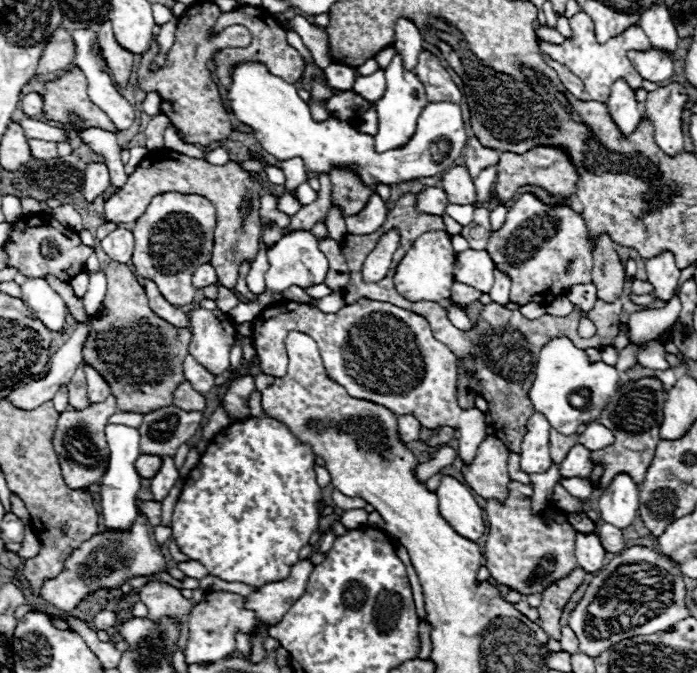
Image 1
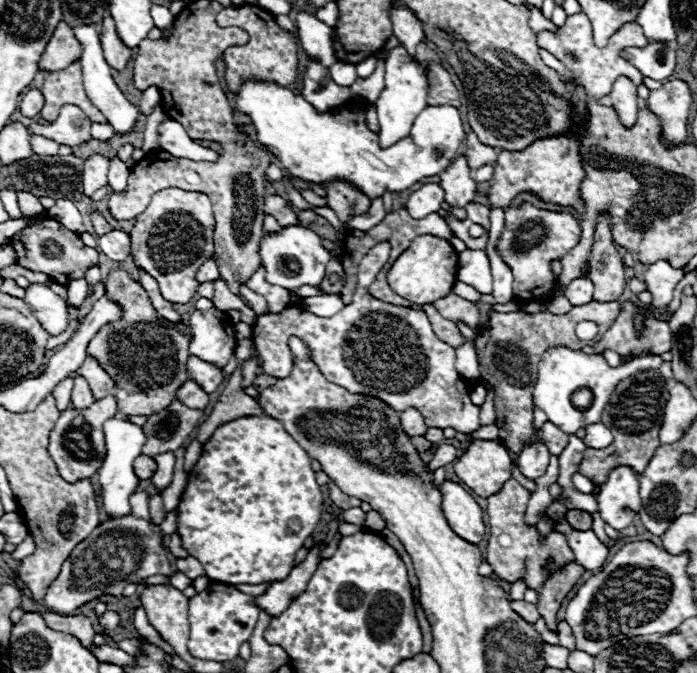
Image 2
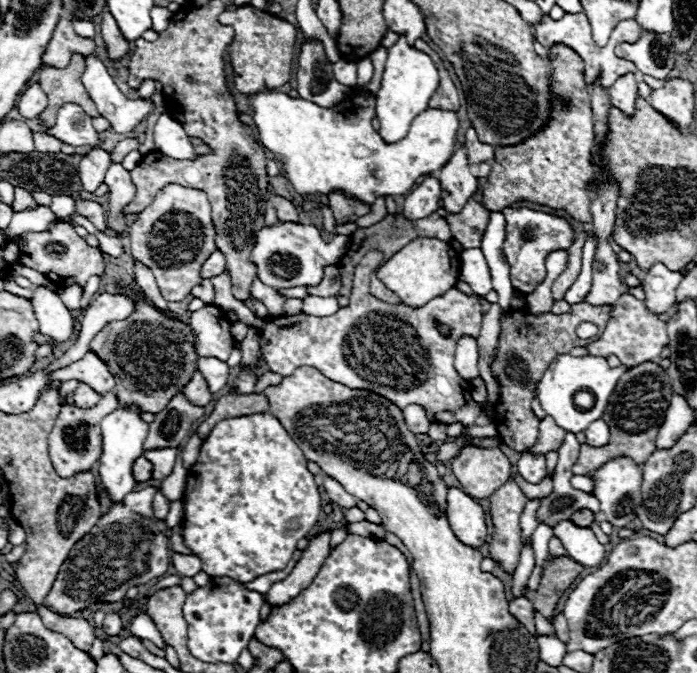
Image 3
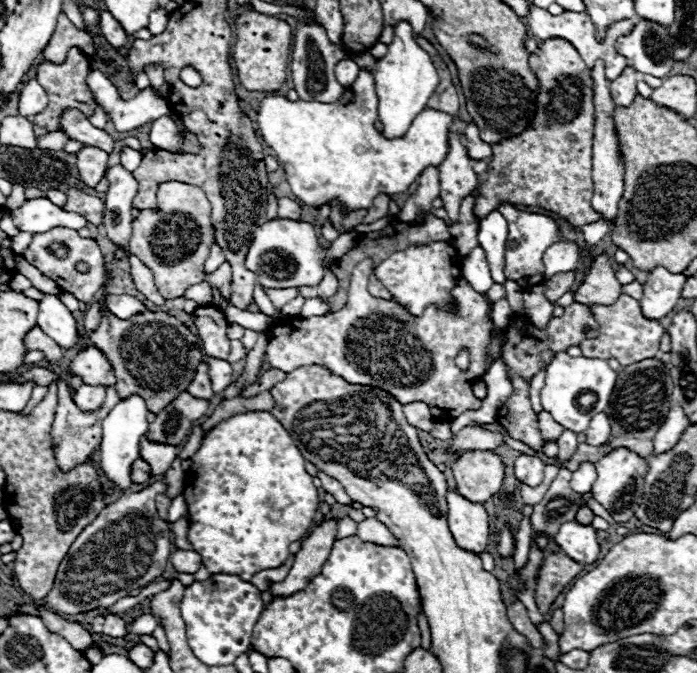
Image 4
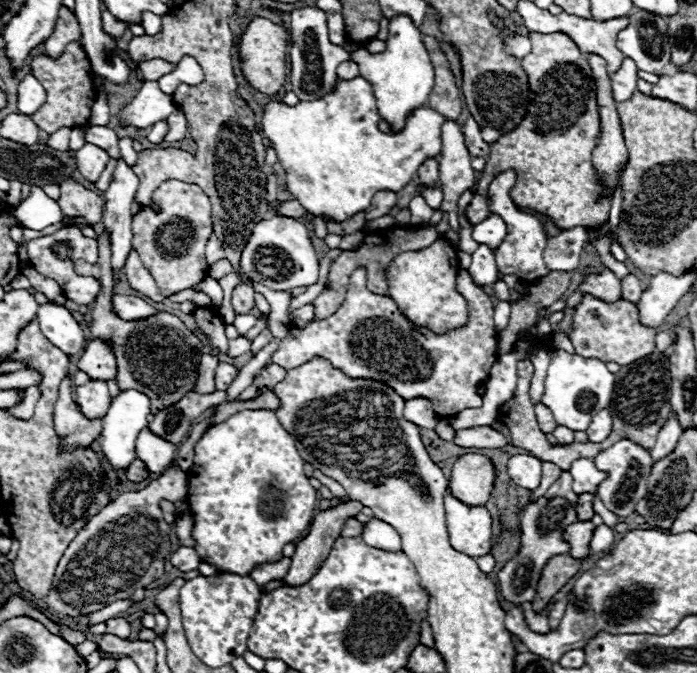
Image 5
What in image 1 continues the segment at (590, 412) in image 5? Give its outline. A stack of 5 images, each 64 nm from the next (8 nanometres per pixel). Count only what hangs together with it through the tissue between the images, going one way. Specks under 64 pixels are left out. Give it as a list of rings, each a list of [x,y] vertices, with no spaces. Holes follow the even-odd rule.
[[[552,338],[544,344],[538,364],[536,364],[536,380],[530,388],[530,400],[534,406],[534,412],[540,412],[546,416],[550,426],[558,432],[564,432],[566,436],[574,434],[576,430],[576,408],[568,406],[564,408],[564,390],[616,390],[616,384],[620,380],[620,372],[614,366],[608,366],[604,362],[590,362],[586,352],[576,348],[572,340],[568,338]],[[652,340],[648,342],[646,346],[640,348],[638,352],[638,360],[642,366],[648,366],[648,368],[656,368],[656,370],[666,370],[670,368],[670,364],[666,362],[666,350],[660,342]],[[574,414],[572,422],[570,416]]]

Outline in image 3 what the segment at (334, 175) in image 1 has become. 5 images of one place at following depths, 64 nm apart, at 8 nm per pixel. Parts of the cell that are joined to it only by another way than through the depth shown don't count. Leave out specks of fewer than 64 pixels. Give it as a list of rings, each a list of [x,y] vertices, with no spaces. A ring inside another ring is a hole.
[[[332,192],[328,196],[328,204],[334,212],[334,218],[338,224],[346,224],[346,222],[354,222],[356,218],[364,216],[366,212],[370,212],[368,204],[362,204],[360,200],[354,200],[350,196],[346,196],[344,192]]]

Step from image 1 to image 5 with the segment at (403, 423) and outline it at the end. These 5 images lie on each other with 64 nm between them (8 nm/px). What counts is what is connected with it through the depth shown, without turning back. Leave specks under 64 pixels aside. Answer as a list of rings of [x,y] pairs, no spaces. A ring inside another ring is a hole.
[[[412,398],[410,402],[406,402],[404,416],[406,420],[412,420],[412,424],[418,424],[420,428],[428,430],[434,430],[438,424],[438,416],[434,414],[430,400],[426,398]]]

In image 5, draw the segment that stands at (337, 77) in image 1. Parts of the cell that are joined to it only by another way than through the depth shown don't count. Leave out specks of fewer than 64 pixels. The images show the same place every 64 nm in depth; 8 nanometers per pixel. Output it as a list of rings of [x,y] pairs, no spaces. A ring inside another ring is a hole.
[[[352,60],[342,62],[342,64],[338,66],[336,74],[338,74],[338,78],[340,78],[340,80],[352,80],[352,78],[356,78],[356,76],[360,74],[360,72],[358,72],[358,64],[356,64],[356,62],[352,62]]]

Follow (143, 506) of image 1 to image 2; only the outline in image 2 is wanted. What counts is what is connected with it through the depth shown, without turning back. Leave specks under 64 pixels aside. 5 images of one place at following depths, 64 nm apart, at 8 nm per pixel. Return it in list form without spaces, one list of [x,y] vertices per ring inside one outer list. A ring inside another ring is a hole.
[[[156,494],[151,497],[150,502],[148,502],[148,506],[150,506],[150,520],[152,520],[154,524],[160,524],[160,522],[163,522],[164,506],[161,495]]]

